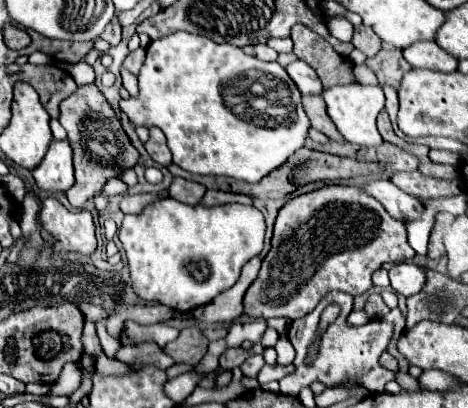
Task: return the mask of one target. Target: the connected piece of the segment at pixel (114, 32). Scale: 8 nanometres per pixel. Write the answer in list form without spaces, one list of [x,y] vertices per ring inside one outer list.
[[[114,18],[114,20],[110,22],[110,26],[104,30],[102,38],[104,38],[106,42],[110,42],[110,46],[116,46],[116,44],[120,42],[120,24],[118,24],[116,18]]]

